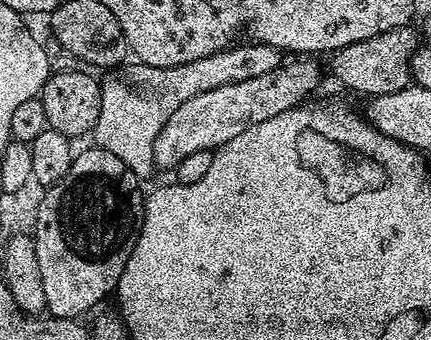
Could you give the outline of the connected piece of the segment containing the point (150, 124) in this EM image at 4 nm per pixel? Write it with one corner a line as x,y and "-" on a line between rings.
246,42
246,45
240,45
231,46
227,50
220,50
202,60
191,61
190,64
174,65
170,68
155,68
154,65
132,62
123,70
105,75
105,79
102,78
100,82
98,120
95,121
90,131
90,138
94,140
93,145
97,149
108,151
111,155
117,156
118,160
126,164
129,173
135,175
137,179
145,180
144,178
148,177
156,168
153,158
154,142
169,116
183,102
190,100
192,96
214,90
214,88
222,85
251,80
251,78
268,74
268,72
279,68
284,62
283,51
274,48
273,45
264,45
261,42

